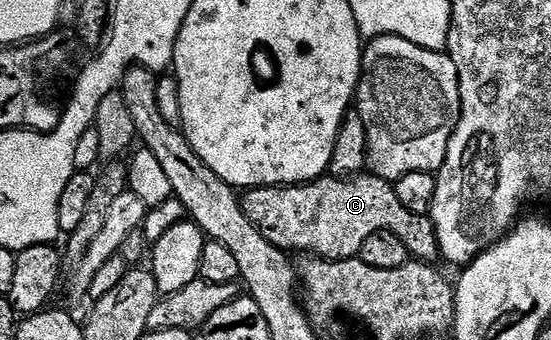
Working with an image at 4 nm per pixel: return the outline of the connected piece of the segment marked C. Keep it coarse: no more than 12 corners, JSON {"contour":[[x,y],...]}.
{"contour":[[373,173],[252,187],[242,208],[281,251],[357,259],[391,231],[439,258],[429,215]]}

